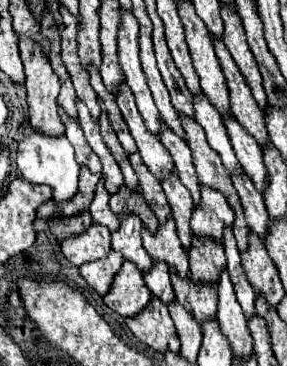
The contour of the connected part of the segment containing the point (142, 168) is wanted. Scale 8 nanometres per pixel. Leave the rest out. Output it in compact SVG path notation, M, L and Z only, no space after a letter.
M139 151L131 153L129 159L131 159L131 165L133 165L133 169L135 169L137 177L139 177L139 189L141 189L141 193L143 193L145 201L149 203L149 207L151 207L153 213L157 215L159 223L165 223L165 219L171 217L171 211L169 211L169 203L167 203L167 199L165 199L165 193L163 193L163 189L161 189L161 183L159 183L157 177L147 169L147 165L143 163Z

